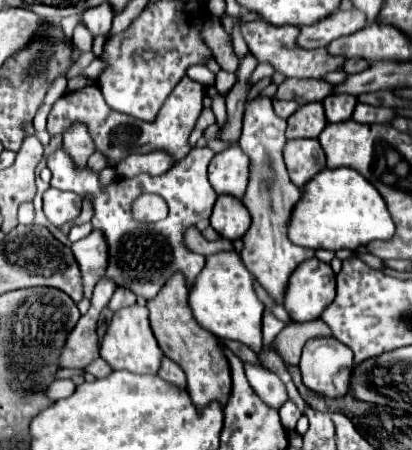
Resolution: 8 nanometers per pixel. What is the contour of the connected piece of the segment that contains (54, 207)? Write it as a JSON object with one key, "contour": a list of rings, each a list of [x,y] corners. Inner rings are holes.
{"contour":[[[50,187],[44,193],[44,213],[56,227],[72,223],[82,211],[82,199],[76,193]]]}

